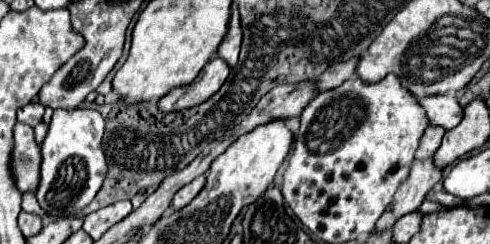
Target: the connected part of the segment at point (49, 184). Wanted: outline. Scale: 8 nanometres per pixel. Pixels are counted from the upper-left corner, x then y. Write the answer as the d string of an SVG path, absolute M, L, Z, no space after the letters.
M54 110L48 134L42 142L42 166L36 200L52 218L70 218L86 208L100 190L108 166L102 150L104 118L96 110Z

